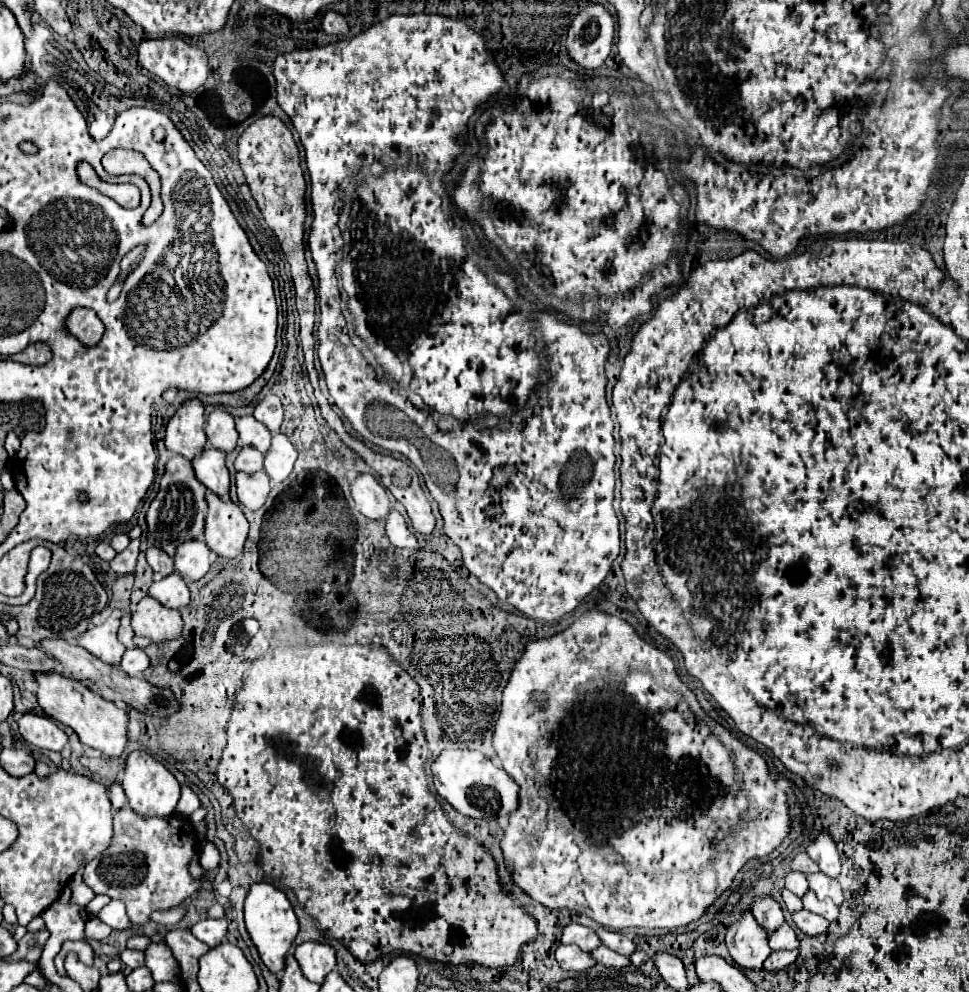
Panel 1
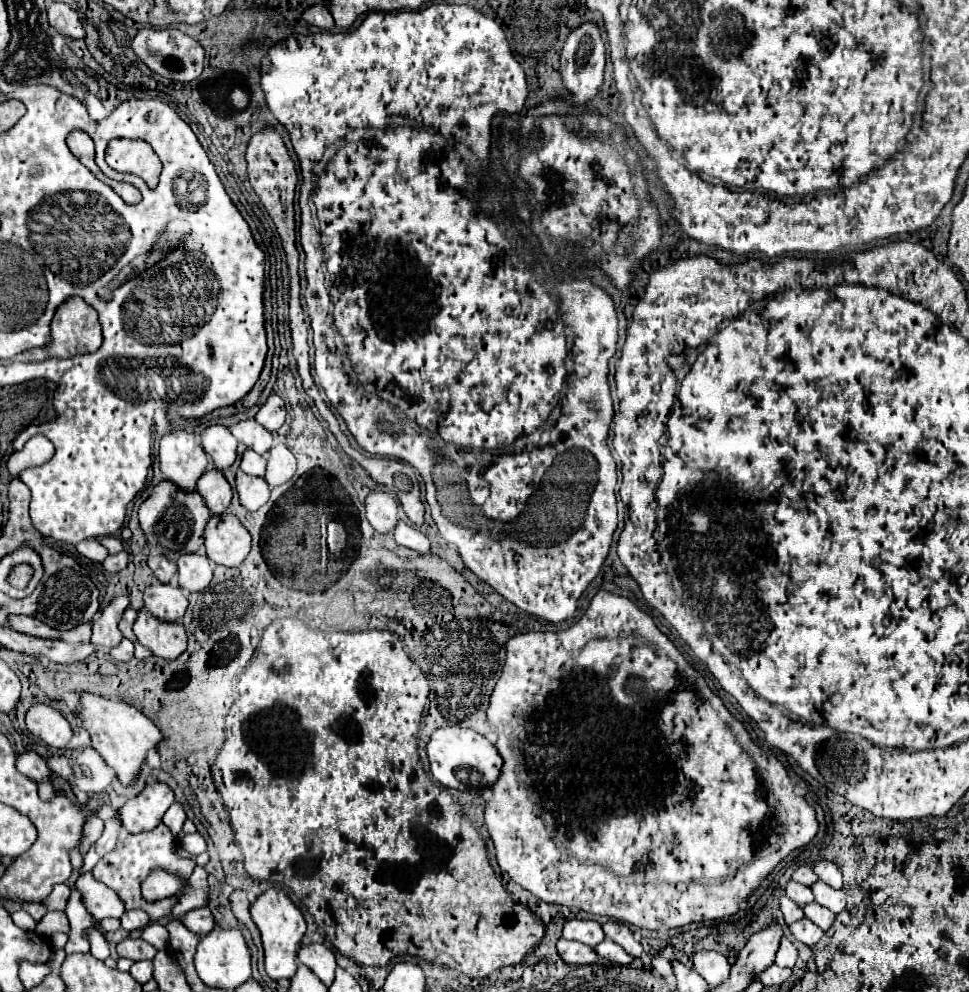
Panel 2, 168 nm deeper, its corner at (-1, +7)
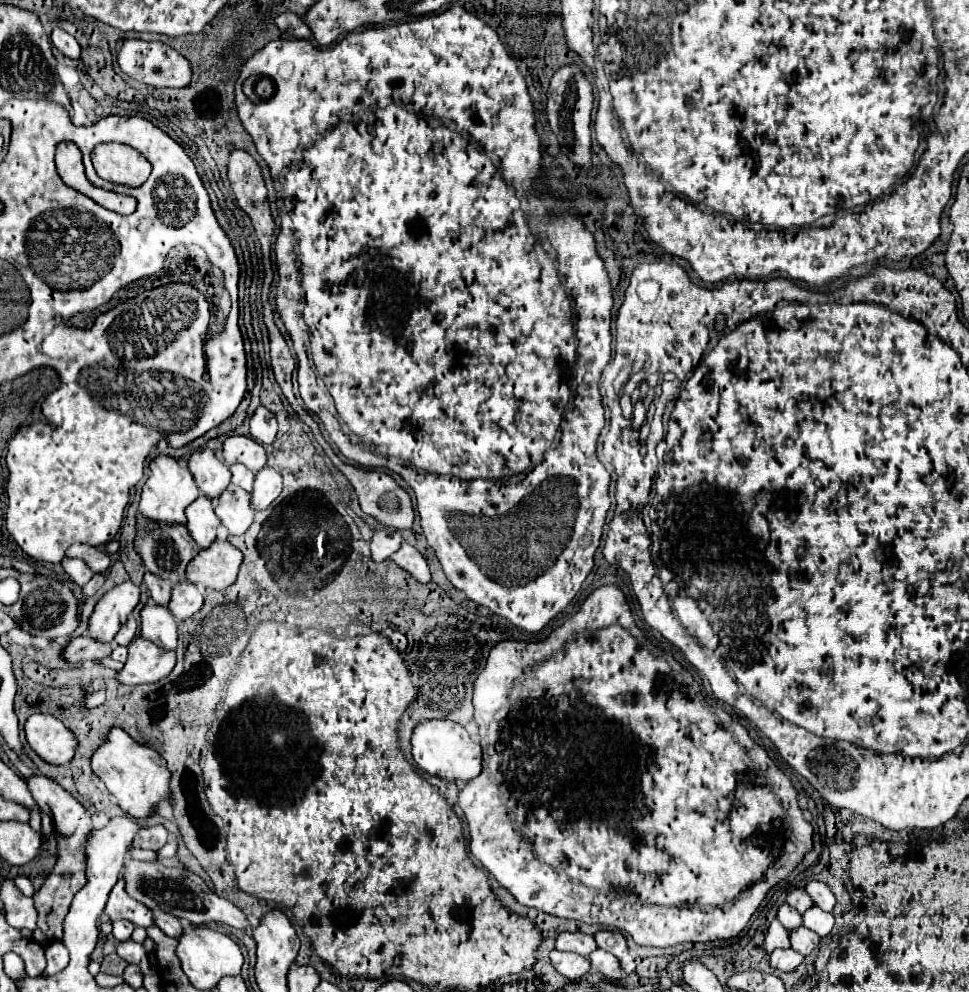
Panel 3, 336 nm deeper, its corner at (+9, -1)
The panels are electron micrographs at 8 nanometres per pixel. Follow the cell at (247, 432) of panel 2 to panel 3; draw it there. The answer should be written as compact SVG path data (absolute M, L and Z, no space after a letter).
M229 436L223 442L221 460L227 466L231 466L235 462L241 462L253 472L261 470L267 464L265 448L259 442L255 442L253 438L249 438L249 436Z

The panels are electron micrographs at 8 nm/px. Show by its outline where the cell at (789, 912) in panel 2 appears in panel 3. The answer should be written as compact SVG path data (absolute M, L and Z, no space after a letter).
M775 918L765 936L765 950L773 952L775 948L787 948L787 946L789 946L789 930L785 930L785 926L781 926L781 922L777 922Z

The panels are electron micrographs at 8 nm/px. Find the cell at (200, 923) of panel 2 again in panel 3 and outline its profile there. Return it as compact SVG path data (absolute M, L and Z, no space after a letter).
M157 914L155 924L171 938L181 938L181 934L183 934L181 920L177 916L173 916L173 914Z

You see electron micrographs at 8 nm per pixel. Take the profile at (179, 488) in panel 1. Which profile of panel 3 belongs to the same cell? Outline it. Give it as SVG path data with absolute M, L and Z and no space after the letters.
M137 512L137 536L135 536L135 552L141 556L145 568L165 580L179 582L185 580L185 568L189 560L199 552L199 546L193 542L191 534L185 526L157 526L157 530L149 530L145 526L145 518L141 518L141 512Z

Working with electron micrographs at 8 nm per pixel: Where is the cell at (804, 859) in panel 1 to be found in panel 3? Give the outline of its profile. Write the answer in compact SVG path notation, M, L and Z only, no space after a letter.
M795 888L795 890L791 890L791 892L787 894L787 902L789 902L793 908L797 908L801 914L803 914L807 908L813 906L813 900L811 900L809 894L805 892L805 888Z

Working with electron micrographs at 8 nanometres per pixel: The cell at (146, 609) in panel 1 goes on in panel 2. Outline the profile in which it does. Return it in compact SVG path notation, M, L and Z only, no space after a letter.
M145 610L139 612L133 632L139 644L149 648L157 658L175 660L179 658L179 654L183 654L183 650L187 650L187 636L181 624L159 622L159 618L149 616Z

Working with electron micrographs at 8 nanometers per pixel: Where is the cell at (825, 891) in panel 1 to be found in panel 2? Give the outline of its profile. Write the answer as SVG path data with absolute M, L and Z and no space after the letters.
M817 882L813 886L813 896L815 902L829 908L833 914L839 914L845 910L845 892L843 890L831 890L825 882Z

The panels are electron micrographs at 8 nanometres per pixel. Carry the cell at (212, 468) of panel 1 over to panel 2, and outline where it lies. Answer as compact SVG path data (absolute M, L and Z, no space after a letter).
M213 466L207 474L203 474L203 478L199 478L197 492L203 496L207 508L211 510L213 516L225 514L227 512L227 502L231 502L231 496L233 496L229 482Z

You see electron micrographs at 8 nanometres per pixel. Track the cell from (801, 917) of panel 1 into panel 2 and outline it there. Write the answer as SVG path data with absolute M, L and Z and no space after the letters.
M807 918L791 924L789 930L791 930L791 934L793 934L795 940L799 940L799 942L803 942L805 946L811 946L811 948L813 948L813 946L821 940L821 936L823 936L823 930L819 930L813 922L807 922Z

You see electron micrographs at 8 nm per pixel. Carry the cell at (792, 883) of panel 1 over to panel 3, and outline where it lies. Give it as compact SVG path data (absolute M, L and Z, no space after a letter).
M787 902L781 904L779 910L777 910L777 920L779 920L787 930L793 930L793 928L801 926L801 918L803 918L803 916L797 914L797 910L793 910Z

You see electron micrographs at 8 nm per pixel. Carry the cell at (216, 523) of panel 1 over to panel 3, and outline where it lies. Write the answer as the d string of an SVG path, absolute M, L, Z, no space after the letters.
M215 540L209 548L203 548L187 566L187 580L203 586L203 588L213 588L213 590L225 590L227 586L231 586L237 578L239 566L243 562L243 554L239 548L235 548L231 542L223 542L223 540Z

